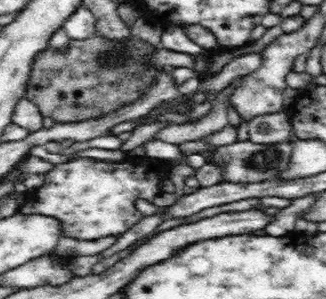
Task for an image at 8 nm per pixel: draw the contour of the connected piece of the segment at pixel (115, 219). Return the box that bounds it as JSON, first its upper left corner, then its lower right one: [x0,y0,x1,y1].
[18,157,168,240]

